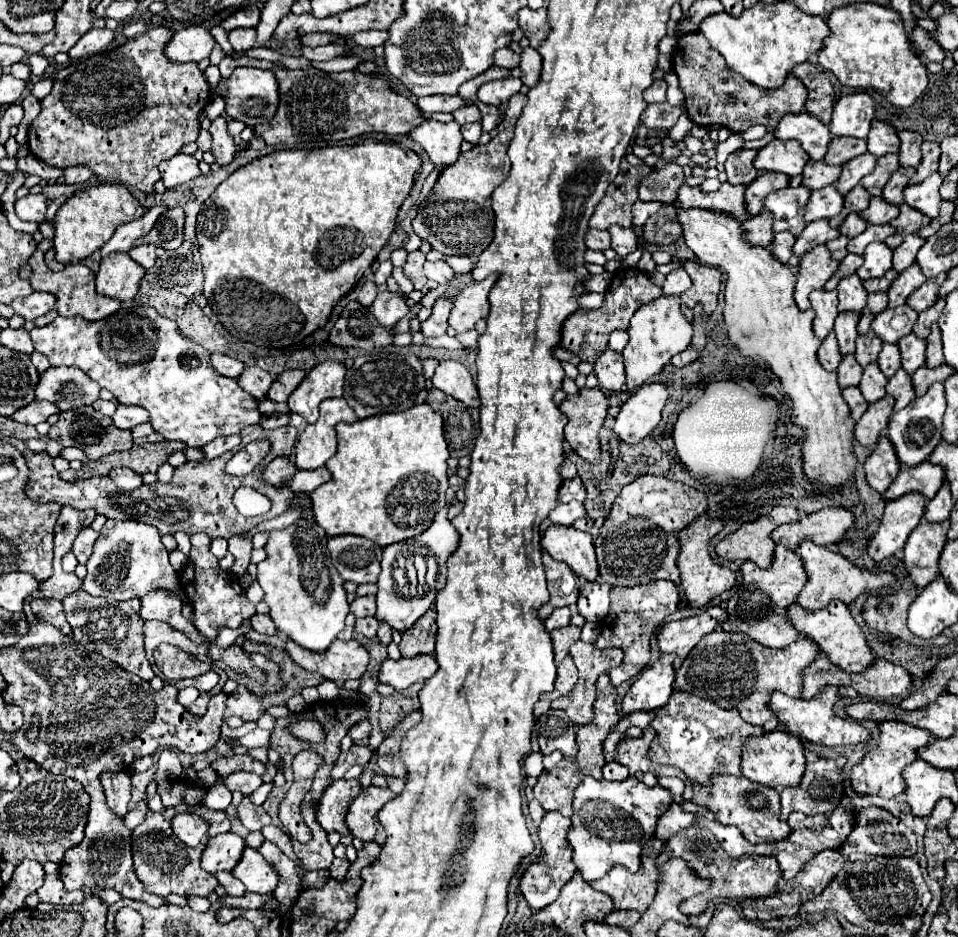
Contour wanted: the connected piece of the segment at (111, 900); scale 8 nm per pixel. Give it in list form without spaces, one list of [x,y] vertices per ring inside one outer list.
[[[95,888],[93,894],[98,896],[102,901],[104,901],[109,906],[116,903],[118,900],[122,899],[122,895],[113,889]]]

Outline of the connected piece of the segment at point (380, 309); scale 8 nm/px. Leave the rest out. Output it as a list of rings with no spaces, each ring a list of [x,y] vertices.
[[[384,291],[378,293],[370,311],[374,313],[374,317],[378,317],[378,321],[382,321],[382,325],[394,327],[402,317],[410,313],[410,307],[406,305],[406,295]]]

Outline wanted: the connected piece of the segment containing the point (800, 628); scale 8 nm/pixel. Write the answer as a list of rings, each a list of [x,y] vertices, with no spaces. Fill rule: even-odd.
[[[830,601],[830,605],[818,611],[806,611],[798,603],[794,603],[786,609],[786,615],[790,617],[794,629],[800,635],[810,637],[818,645],[820,653],[826,655],[830,663],[836,665],[838,669],[846,673],[862,673],[862,669],[868,669],[870,661],[874,661],[874,653],[868,647],[862,629],[858,627],[858,623],[854,621],[854,617],[850,615],[848,607],[842,601]]]

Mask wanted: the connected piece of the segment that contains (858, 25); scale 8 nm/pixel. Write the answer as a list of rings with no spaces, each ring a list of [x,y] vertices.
[[[870,3],[844,5],[842,9],[834,9],[826,23],[830,37],[824,39],[818,63],[826,71],[832,71],[842,85],[886,93],[886,101],[896,107],[910,107],[922,95],[928,85],[928,69],[912,51],[902,17],[894,9]]]

